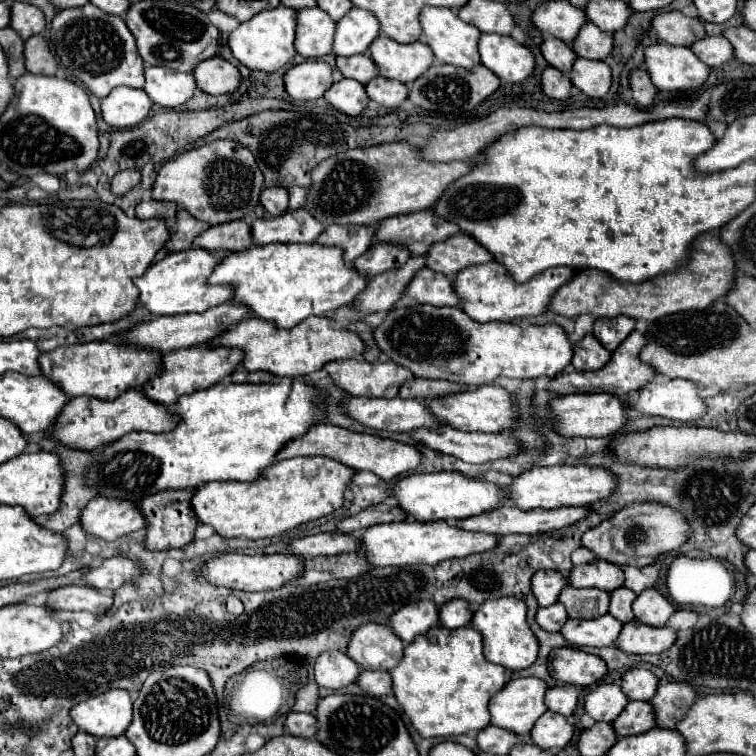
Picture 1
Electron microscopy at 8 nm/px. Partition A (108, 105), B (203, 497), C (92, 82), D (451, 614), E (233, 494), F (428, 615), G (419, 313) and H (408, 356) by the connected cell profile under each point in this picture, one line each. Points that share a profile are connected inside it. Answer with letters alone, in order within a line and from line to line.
A
B E
C
D
F
G H

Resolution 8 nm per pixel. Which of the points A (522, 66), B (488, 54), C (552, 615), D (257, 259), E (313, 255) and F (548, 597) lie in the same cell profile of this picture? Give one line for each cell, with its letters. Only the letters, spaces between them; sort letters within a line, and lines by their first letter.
A B
C
D E
F

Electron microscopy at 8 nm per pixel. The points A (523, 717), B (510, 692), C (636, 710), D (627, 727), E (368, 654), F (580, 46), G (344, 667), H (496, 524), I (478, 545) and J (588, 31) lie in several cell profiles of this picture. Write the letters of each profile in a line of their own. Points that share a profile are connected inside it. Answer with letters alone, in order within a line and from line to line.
A B
C D
E
F J
G
H
I

